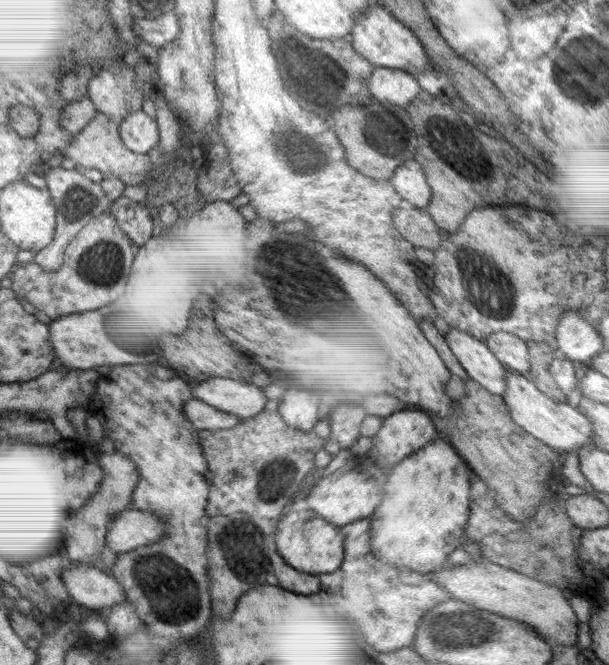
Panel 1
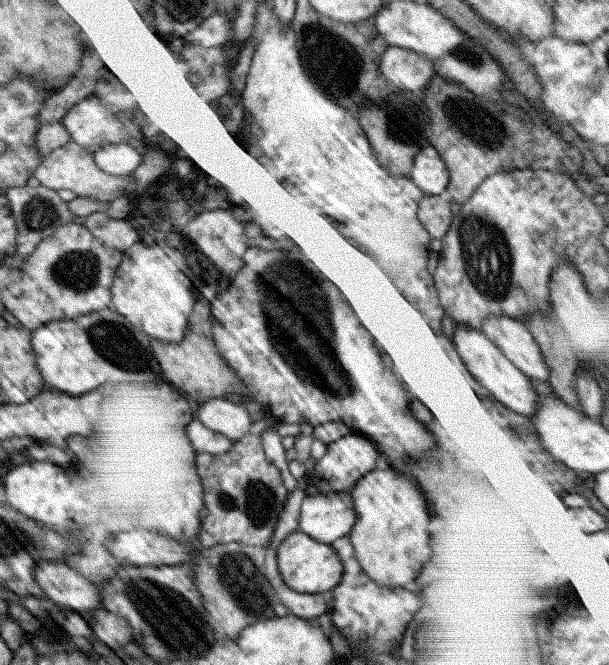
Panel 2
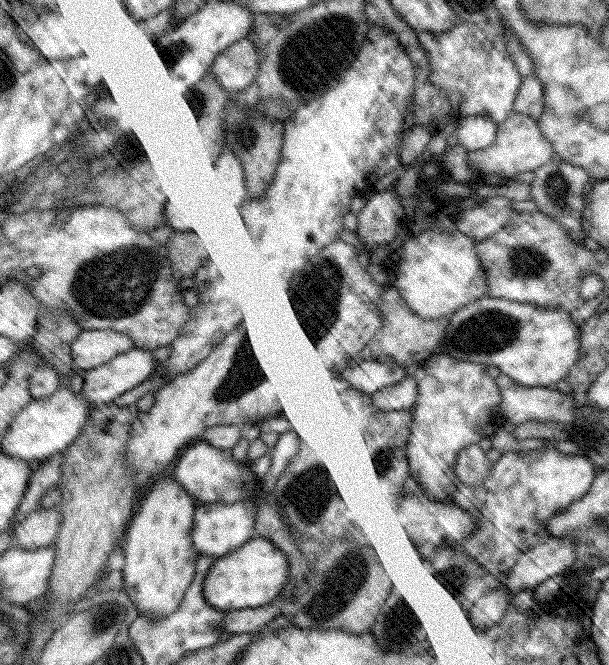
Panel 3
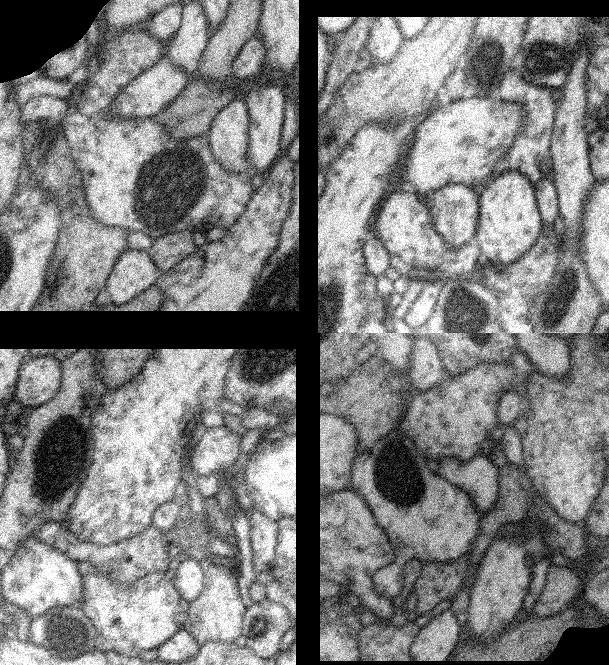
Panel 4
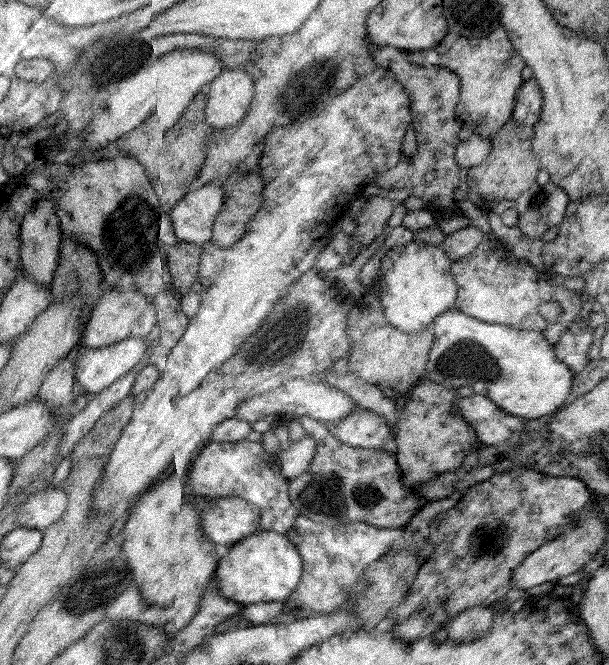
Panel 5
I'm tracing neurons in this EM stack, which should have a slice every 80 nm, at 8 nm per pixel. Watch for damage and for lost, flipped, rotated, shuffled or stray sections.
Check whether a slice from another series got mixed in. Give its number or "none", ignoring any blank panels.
none

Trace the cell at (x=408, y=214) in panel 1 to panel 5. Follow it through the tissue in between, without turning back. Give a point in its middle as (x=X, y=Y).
(x=182, y=260)

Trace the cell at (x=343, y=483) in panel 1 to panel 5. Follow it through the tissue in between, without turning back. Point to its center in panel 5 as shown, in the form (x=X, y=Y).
(x=229, y=520)

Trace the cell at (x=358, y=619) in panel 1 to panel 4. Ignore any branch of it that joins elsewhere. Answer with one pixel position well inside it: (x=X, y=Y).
(x=531, y=153)

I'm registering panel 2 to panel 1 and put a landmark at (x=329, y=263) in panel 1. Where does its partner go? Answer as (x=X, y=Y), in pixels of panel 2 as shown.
(x=322, y=284)

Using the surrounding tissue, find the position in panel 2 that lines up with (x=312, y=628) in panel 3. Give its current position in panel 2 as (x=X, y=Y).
(x=264, y=621)

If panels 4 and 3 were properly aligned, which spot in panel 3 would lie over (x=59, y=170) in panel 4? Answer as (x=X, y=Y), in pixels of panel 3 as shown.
(x=46, y=194)

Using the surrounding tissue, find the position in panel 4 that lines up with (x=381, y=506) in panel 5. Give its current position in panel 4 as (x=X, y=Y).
(x=492, y=338)

